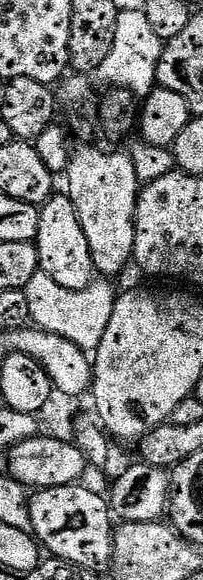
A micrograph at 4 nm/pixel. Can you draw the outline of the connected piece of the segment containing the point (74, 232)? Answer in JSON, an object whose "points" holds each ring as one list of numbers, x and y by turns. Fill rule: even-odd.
{"points":[[61,193,52,195,39,209,40,228,34,241,39,254,39,269,41,273,51,276,60,287,82,291,95,281,94,261,88,238,80,226,79,217,76,216,75,205,72,204,69,195]]}

